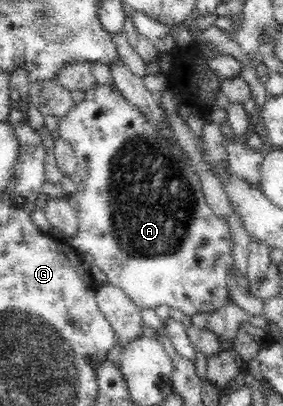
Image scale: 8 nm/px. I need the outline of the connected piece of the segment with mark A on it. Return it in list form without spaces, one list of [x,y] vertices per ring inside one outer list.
[[[99,83],[88,88],[81,104],[73,106],[67,116],[60,119],[57,131],[60,137],[71,144],[75,159],[77,159],[77,170],[75,170],[75,174],[71,178],[77,187],[74,196],[77,199],[77,204],[79,204],[79,211],[76,212],[78,216],[77,234],[74,237],[65,237],[63,240],[75,249],[77,255],[83,256],[86,253],[93,255],[93,265],[97,265],[103,270],[109,283],[123,289],[125,294],[133,300],[135,306],[139,307],[141,311],[144,308],[155,309],[161,304],[166,304],[170,308],[178,308],[187,316],[199,313],[214,313],[230,300],[227,289],[227,274],[229,274],[229,266],[234,264],[234,243],[233,238],[231,238],[229,223],[227,219],[216,216],[215,212],[207,204],[207,198],[203,194],[197,170],[191,164],[186,152],[180,146],[172,144],[170,138],[162,136],[162,132],[158,128],[149,123],[141,110],[127,103],[127,99],[121,95],[119,89],[113,89],[111,85]]]

